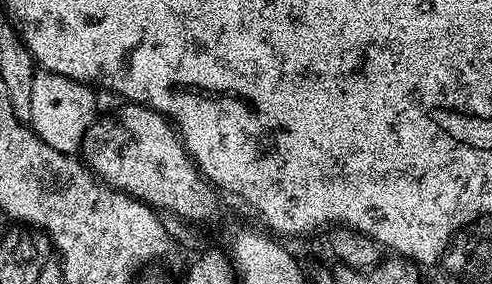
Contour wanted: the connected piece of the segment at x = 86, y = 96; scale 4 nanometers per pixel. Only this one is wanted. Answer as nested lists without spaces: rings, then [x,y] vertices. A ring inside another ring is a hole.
[[[45,70],[35,73],[29,102],[28,124],[31,131],[54,150],[60,150],[66,155],[75,155],[81,149],[84,134],[98,114],[93,92],[95,91],[89,85],[69,80],[66,76]]]

